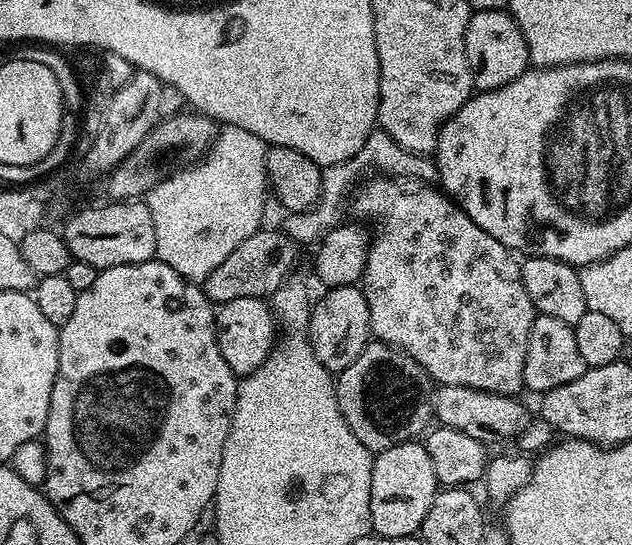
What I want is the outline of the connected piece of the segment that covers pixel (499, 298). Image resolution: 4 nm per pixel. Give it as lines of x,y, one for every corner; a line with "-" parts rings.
375,174
373,177
359,182
352,195
352,207
354,203
355,215
353,218
365,221
367,224
375,223
375,227
372,227
370,247
366,251
366,264
360,280
362,292
368,301
368,317
373,338
379,343
389,343
391,347
405,351
429,373
435,384
443,387
464,385
468,389
480,389
497,395
517,396
523,390
524,357
528,353
528,333
532,333
536,314
532,305
532,297
528,297
528,289
524,289
519,260
516,258
515,252
500,245
500,241
496,241
496,237
484,233
484,229
480,229
480,225
476,225
476,221
472,221
472,217
468,217
466,212
449,195
443,193
437,186
434,186
435,188
421,187
418,183
421,182
403,181
398,177

